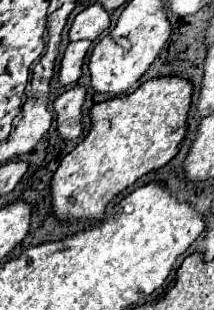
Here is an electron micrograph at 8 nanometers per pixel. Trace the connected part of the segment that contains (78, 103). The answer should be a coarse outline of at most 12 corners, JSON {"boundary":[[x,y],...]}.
{"boundary":[[74,87],[54,99],[62,139],[82,133],[86,89]]}

